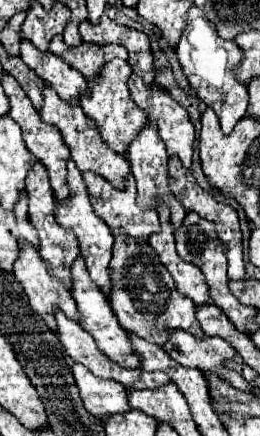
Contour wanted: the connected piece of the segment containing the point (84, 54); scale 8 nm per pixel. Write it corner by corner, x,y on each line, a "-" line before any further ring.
61,35
53,37
49,51
51,51
53,55
61,57
69,67
81,71
81,75
83,75
85,79
95,79
95,77
99,77
103,65
109,63
111,59
115,59
115,57
127,59
125,47
117,47
117,45
111,45
111,47
85,47
85,43
81,43
79,47
71,49
71,47
67,47
67,45
63,43

